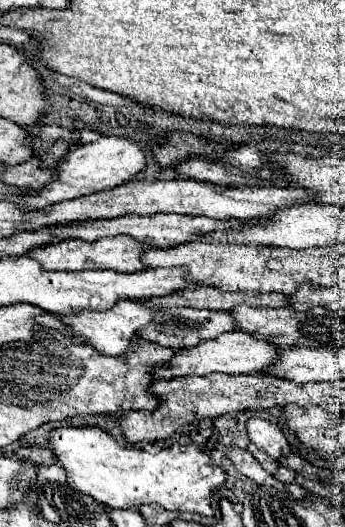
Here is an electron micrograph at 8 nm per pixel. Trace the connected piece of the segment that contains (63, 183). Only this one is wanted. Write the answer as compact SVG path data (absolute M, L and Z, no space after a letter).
M100 137L88 145L76 147L74 151L70 149L64 163L58 165L58 171L62 171L62 175L58 175L58 181L50 183L50 187L44 187L38 193L38 199L26 199L22 207L46 207L50 203L58 203L58 201L66 201L66 199L74 199L74 197L82 197L82 195L90 195L90 193L106 191L110 187L124 185L132 181L140 171L144 171L146 163L148 163L148 153L134 139Z

